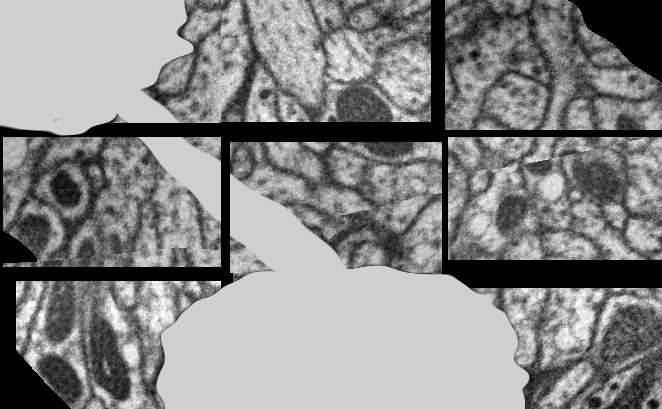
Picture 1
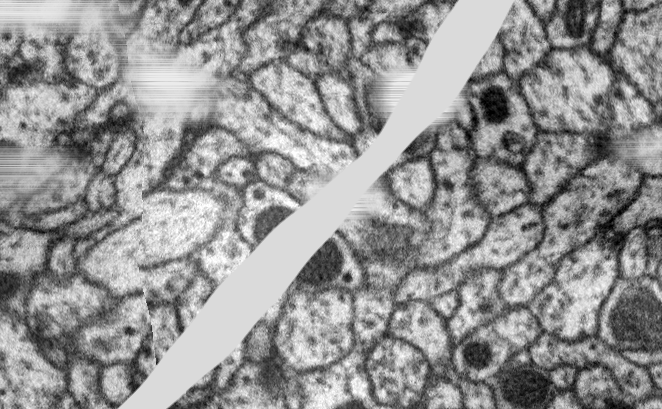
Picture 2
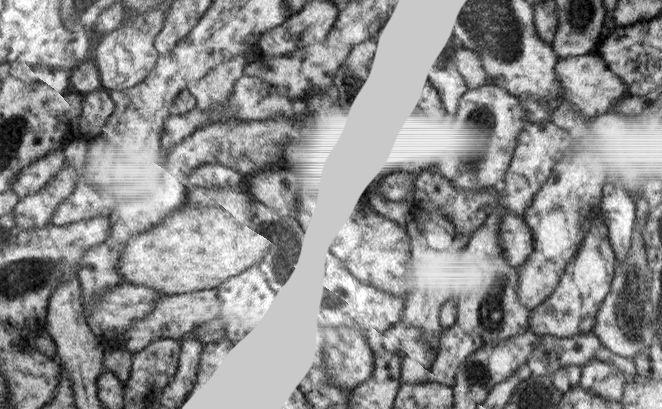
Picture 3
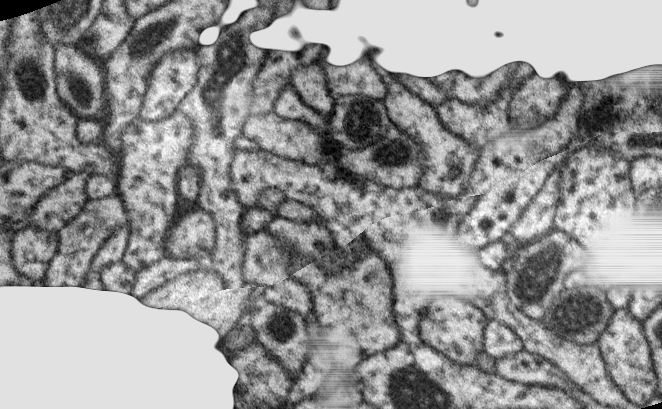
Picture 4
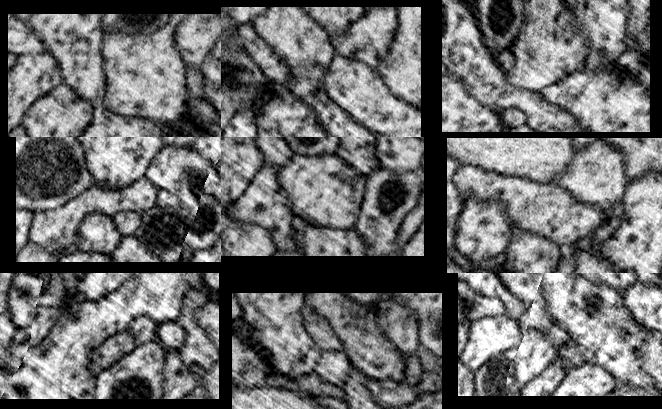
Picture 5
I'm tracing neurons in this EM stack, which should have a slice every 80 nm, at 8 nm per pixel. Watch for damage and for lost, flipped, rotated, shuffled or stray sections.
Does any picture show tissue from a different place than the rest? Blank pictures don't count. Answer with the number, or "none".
none

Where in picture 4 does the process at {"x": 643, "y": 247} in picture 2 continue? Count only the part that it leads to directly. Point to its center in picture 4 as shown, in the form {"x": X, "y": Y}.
{"x": 648, "y": 172}

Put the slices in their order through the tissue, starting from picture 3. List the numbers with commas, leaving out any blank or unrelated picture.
3, 1, 2, 5, 4

